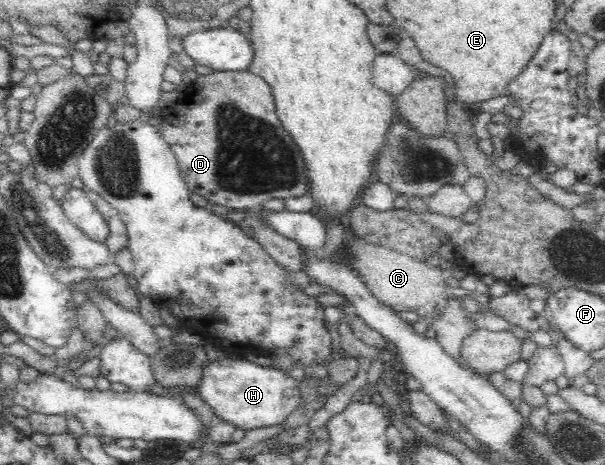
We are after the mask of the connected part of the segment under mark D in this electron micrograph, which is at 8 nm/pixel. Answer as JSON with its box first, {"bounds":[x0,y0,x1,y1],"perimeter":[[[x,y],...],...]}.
{"bounds":[154,69,308,211],"perimeter":[[[248,69],[239,71],[214,71],[211,73],[198,75],[188,88],[180,93],[180,103],[171,107],[162,107],[155,112],[158,118],[158,124],[154,124],[154,128],[161,134],[163,141],[170,147],[171,152],[176,157],[176,164],[182,180],[186,183],[188,191],[192,195],[204,198],[211,207],[224,206],[227,209],[251,211],[261,207],[261,204],[272,199],[287,199],[289,197],[300,197],[304,194],[308,195],[308,185],[306,185],[305,168],[303,168],[303,160],[301,160],[301,152],[297,144],[292,140],[289,132],[282,126],[277,112],[275,111],[275,98],[271,86],[259,76],[256,76]]]}

